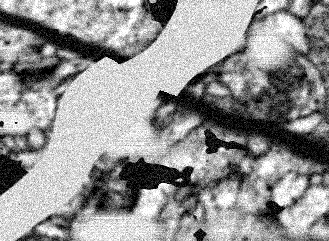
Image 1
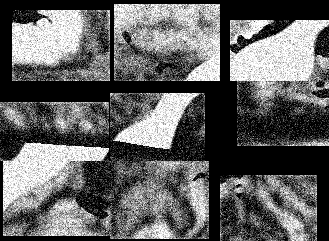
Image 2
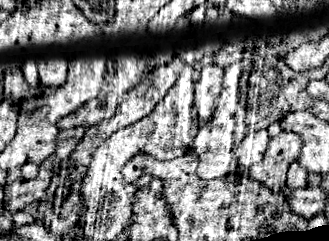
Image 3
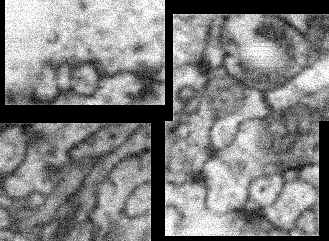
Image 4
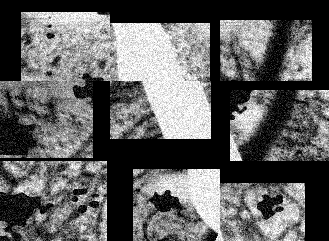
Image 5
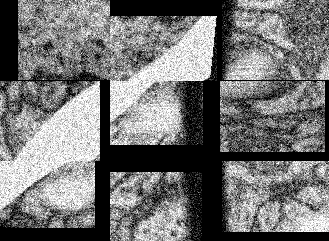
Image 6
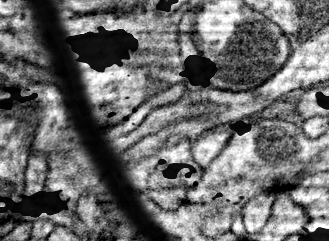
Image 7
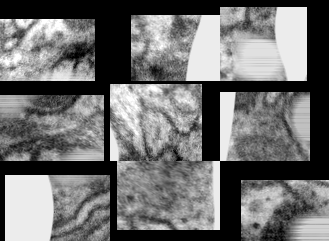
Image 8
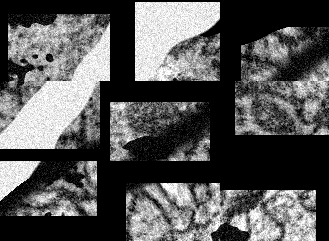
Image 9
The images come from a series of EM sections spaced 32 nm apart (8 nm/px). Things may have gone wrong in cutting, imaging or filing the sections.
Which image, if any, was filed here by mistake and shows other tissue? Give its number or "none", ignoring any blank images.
2

